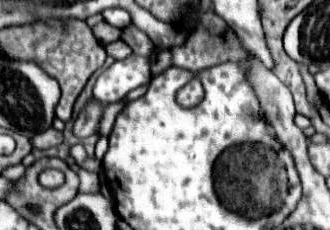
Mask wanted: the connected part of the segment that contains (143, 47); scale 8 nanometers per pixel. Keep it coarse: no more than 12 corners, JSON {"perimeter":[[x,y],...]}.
{"perimeter":[[133,24],[123,30],[123,38],[139,56],[153,54],[155,46],[145,32]]}

